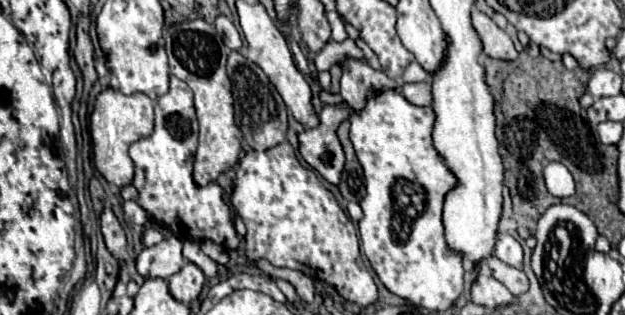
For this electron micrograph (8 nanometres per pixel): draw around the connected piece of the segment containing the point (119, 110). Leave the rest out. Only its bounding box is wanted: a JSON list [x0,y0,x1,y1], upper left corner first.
[89,88,153,186]

